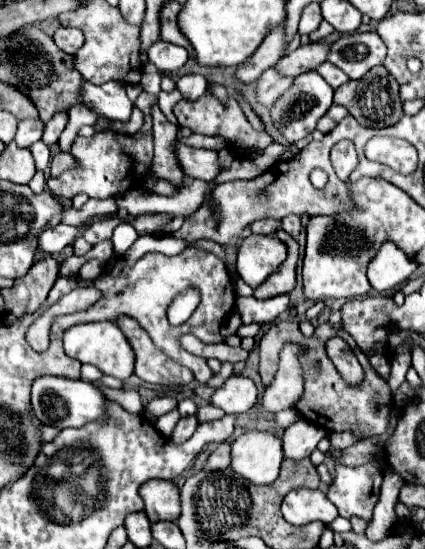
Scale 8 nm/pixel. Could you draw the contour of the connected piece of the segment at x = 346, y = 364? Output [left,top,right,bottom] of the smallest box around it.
[326,336,364,386]

